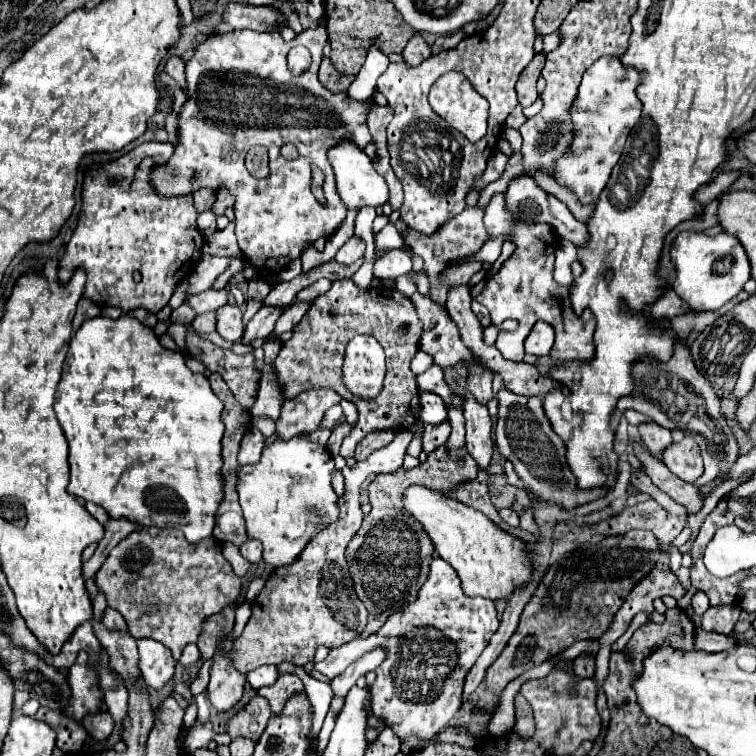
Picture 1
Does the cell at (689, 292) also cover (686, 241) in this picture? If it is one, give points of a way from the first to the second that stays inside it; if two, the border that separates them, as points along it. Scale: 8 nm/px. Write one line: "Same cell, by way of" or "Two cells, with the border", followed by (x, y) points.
Same cell, by way of (693, 265)

